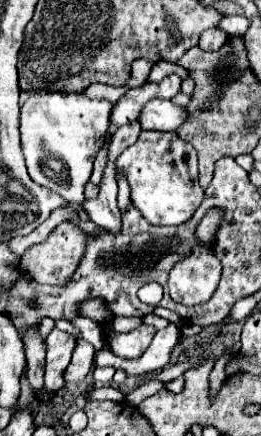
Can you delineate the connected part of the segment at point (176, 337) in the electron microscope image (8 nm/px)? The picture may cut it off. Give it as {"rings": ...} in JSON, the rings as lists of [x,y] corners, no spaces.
{"rings":[[[168,324],[166,328],[154,334],[148,350],[136,360],[120,360],[110,350],[100,350],[96,354],[96,366],[114,366],[116,370],[124,370],[128,376],[144,376],[148,372],[156,372],[170,362],[174,346],[180,342],[180,328],[176,324]]]}

